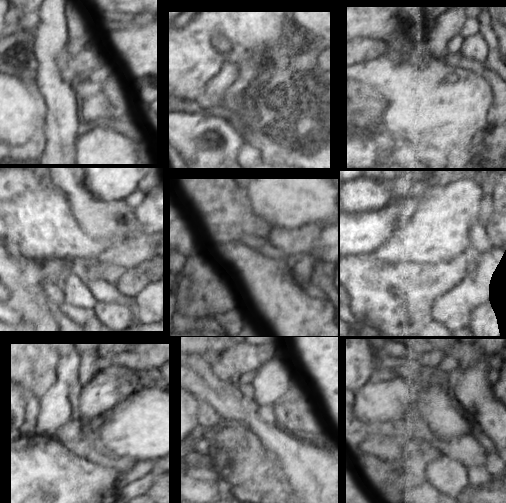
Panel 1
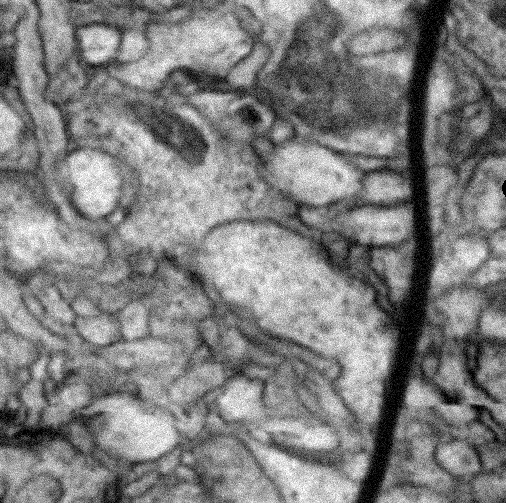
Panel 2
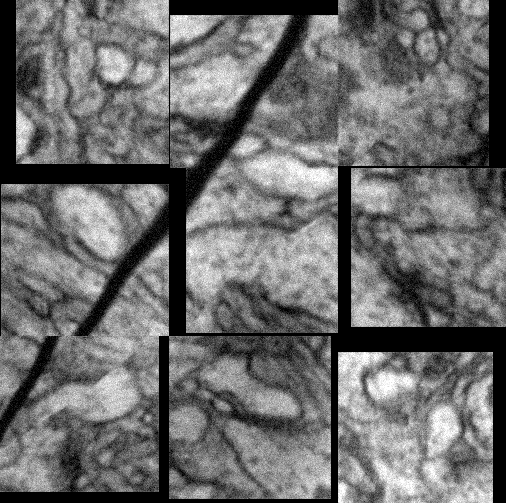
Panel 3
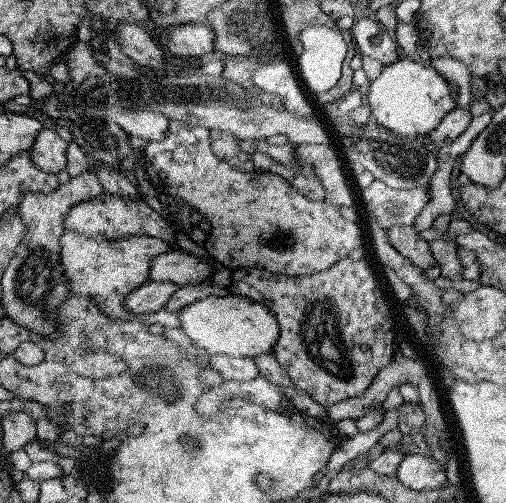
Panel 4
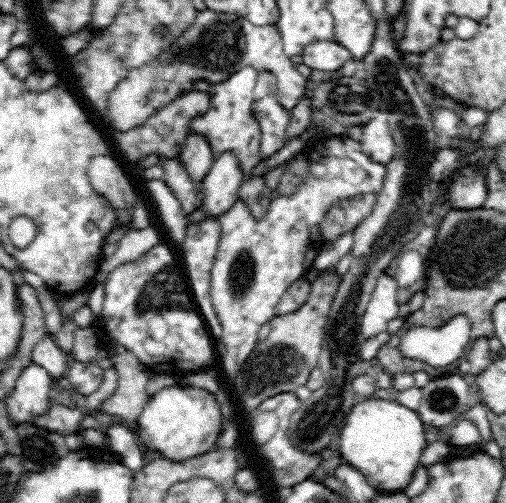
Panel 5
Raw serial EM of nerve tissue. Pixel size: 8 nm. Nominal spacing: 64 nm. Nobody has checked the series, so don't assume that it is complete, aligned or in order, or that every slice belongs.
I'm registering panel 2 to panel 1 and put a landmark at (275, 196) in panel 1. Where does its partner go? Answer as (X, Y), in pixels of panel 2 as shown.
(300, 176)

